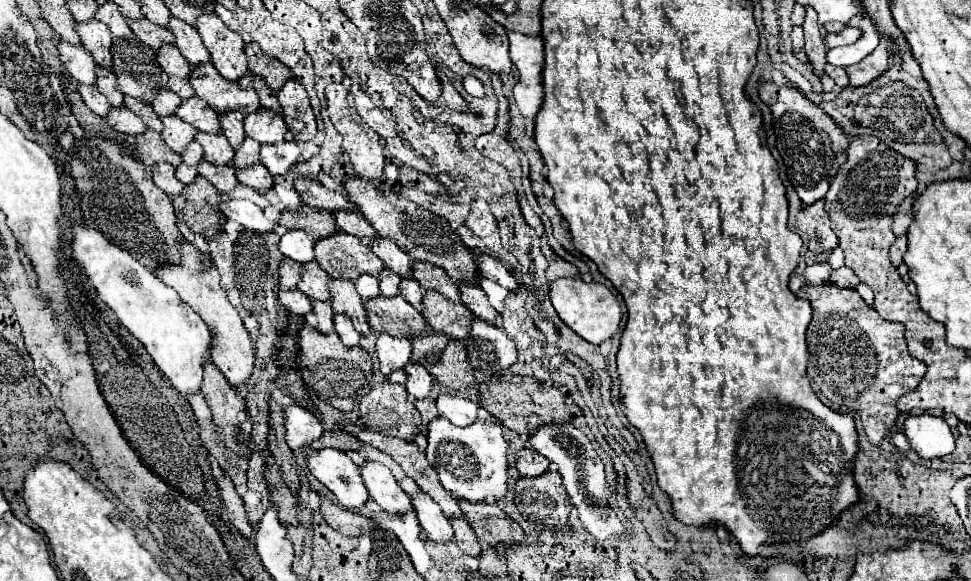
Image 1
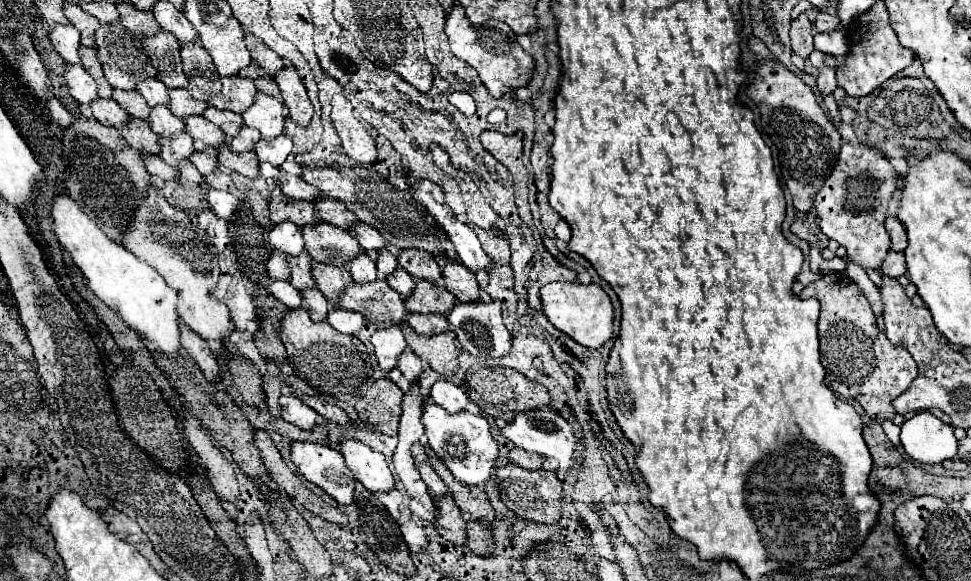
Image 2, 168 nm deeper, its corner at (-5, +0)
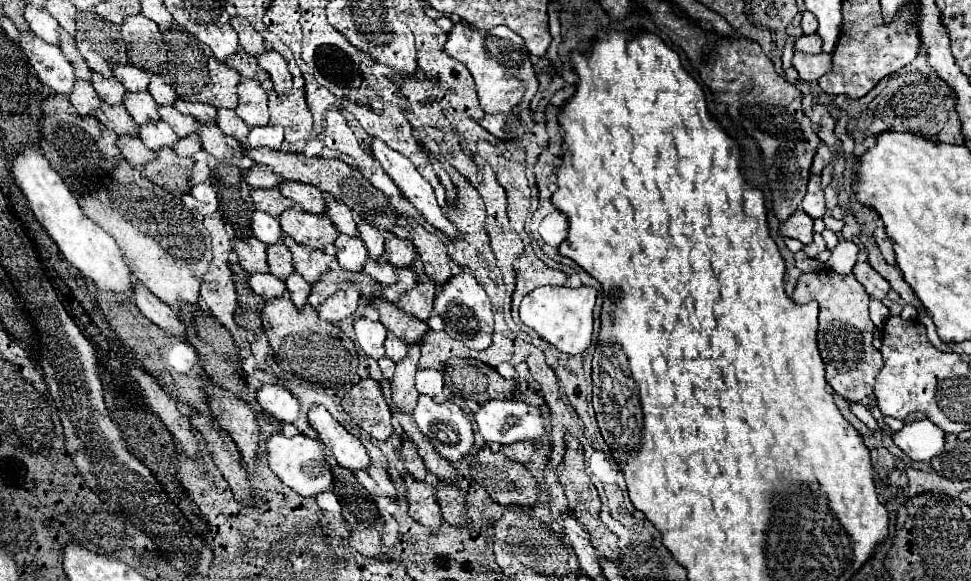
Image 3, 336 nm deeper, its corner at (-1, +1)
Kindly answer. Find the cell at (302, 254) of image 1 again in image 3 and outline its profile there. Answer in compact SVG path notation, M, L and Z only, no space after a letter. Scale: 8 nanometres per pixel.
M252 211L252 219L250 219L250 231L254 233L254 237L266 245L274 245L282 241L282 229L276 217L270 217L268 213L262 211Z

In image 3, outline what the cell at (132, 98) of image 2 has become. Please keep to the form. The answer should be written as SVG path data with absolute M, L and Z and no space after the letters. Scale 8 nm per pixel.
M92 73L90 83L94 85L94 89L98 91L98 97L104 103L108 103L108 105L122 105L126 89L114 77L102 77L100 73Z

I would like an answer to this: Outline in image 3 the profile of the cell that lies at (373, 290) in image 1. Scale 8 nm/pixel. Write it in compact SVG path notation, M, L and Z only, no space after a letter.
M338 235L334 241L336 247L336 259L342 269L346 271L362 271L364 261L368 259L366 247L362 245L360 237L346 237Z

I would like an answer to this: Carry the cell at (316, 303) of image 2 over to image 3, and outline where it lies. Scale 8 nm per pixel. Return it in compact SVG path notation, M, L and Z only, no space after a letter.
M292 273L292 277L286 277L284 283L286 283L286 291L290 293L290 299L294 301L294 305L298 309L302 309L306 305L308 295L310 295L310 285L298 273Z

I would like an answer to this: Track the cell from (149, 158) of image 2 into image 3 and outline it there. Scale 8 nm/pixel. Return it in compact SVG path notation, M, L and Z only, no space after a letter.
M120 135L118 137L118 149L120 149L122 157L134 169L142 169L148 161L154 159L154 151L146 149L146 145L138 137L134 137L134 135Z

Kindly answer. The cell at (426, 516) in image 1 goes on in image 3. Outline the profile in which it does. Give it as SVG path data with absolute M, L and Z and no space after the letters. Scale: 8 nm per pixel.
M408 345L408 355L396 363L396 371L390 381L392 399L404 413L412 413L414 405L418 403L420 393L414 387L414 371L418 369L418 359L420 359L420 345Z

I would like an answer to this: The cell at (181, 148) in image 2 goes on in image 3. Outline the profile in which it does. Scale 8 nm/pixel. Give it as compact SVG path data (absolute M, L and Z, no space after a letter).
M156 121L154 125L138 125L138 135L144 141L144 145L152 151L172 147L178 141L178 135L164 121Z

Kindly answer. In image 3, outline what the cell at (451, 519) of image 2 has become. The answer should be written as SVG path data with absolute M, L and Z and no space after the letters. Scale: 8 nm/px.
M410 473L402 475L404 483L406 483L406 501L408 501L408 515L412 515L412 519L416 519L418 523L430 527L430 529L438 529L442 523L442 515L440 515L440 507L436 503L436 489L434 485L426 483L426 481L416 481L414 477L410 477Z

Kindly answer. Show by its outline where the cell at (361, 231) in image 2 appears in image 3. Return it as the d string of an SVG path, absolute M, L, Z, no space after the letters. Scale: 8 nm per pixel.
M324 195L324 201L326 201L326 213L328 213L332 225L340 233L346 233L352 237L358 235L358 227L352 217L352 211L346 205L342 205L342 201L334 201L334 197L330 197L330 195Z

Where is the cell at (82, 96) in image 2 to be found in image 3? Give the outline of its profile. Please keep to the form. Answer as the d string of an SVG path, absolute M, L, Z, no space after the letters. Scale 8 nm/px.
M22 31L20 33L20 47L26 53L30 65L32 59L38 63L36 73L38 77L42 77L42 81L46 81L48 87L52 87L54 91L62 91L62 93L70 93L72 85L74 85L74 69L68 61L64 61L62 51L58 45L50 45L46 41L42 41L40 37L36 37L30 31Z

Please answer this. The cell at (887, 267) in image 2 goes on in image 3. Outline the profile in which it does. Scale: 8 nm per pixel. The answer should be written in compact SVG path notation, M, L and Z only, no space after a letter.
M856 263L854 269L852 269L854 277L864 285L866 293L872 297L872 299L884 299L886 293L890 291L890 285L886 279L882 279L868 263Z

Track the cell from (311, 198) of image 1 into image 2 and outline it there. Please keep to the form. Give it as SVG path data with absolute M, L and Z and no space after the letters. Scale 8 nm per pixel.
M284 170L280 172L278 182L280 182L282 192L284 192L286 196L290 196L290 198L296 198L296 200L316 202L316 200L322 196L322 192L320 192L320 190L314 190L314 186L306 184L300 176L292 176L292 174L284 172Z

